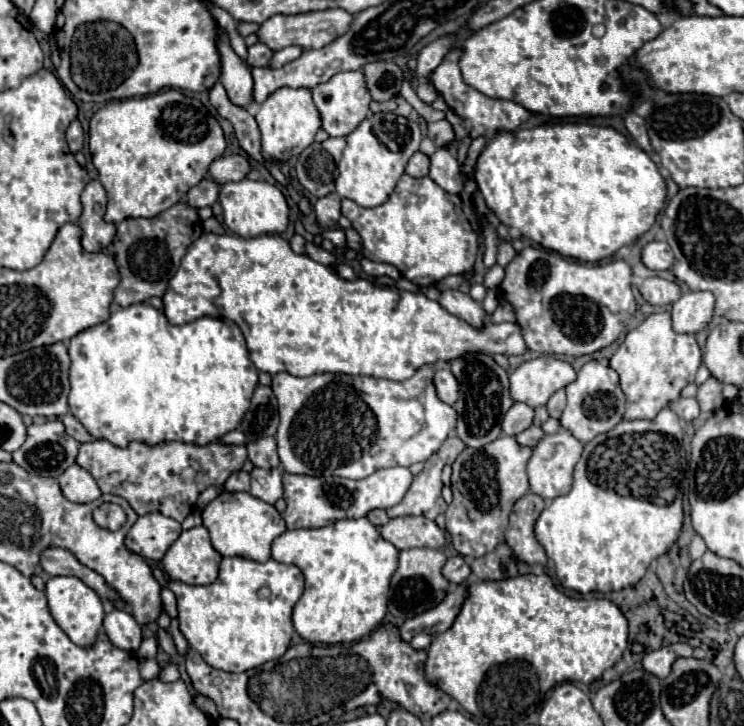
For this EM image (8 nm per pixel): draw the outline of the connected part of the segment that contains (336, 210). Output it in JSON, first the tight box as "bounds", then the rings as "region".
{"bounds":[315,194,341,228],"region":[[[329,194],[317,200],[315,204],[315,214],[317,214],[317,222],[321,228],[337,228],[337,220],[341,216],[341,196],[339,194]]]}

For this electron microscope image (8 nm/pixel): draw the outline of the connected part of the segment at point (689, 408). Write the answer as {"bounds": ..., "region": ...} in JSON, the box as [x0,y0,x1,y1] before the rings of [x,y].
{"bounds":[671,398,701,422],"region":[[[679,398],[677,402],[671,404],[671,410],[673,410],[681,420],[685,420],[685,422],[695,420],[695,418],[699,416],[699,412],[701,412],[695,398]]]}

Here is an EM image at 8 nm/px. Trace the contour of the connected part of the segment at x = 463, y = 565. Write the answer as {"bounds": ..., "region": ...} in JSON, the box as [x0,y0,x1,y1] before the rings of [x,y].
{"bounds":[443,556,471,584],"region":[[[453,556],[453,558],[449,558],[447,564],[443,566],[443,574],[445,574],[445,578],[447,578],[449,582],[461,584],[461,582],[465,582],[465,580],[471,576],[471,568],[469,568],[469,564],[465,562],[463,556]]]}

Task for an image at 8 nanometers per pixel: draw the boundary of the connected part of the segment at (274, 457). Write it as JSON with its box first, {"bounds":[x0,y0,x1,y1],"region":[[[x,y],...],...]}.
{"bounds":[247,436,281,468],"region":[[[271,436],[249,442],[247,452],[249,452],[249,460],[257,468],[279,468],[281,466],[279,454],[277,454],[277,444],[275,444],[275,438],[271,438]]]}

